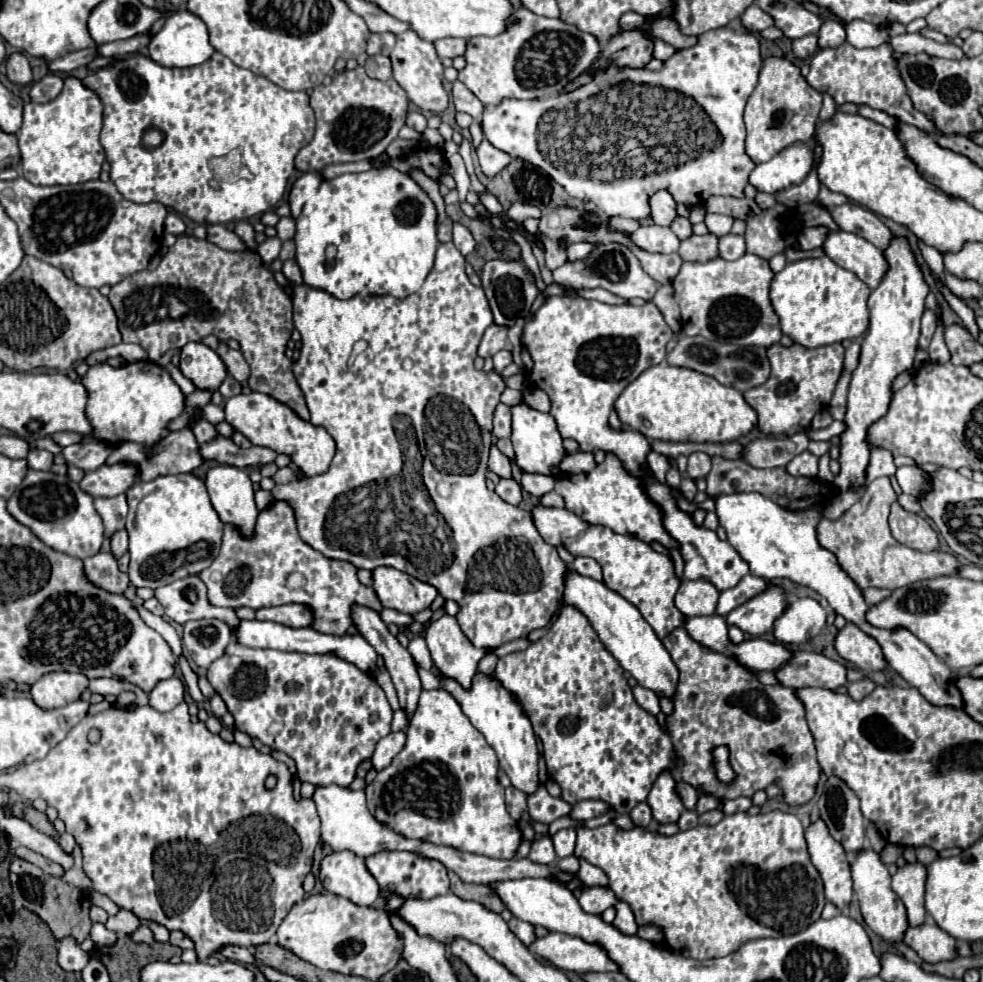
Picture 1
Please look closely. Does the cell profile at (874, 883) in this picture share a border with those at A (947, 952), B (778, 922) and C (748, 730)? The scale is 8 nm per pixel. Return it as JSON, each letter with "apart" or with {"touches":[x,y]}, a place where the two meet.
{"A":{"touches":[904,932]},"B":"apart","C":"apart"}

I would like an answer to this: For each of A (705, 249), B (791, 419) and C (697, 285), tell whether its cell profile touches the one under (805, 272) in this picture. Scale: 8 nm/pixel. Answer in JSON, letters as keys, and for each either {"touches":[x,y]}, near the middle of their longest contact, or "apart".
{"A":"apart","B":{"touches":[815,348]},"C":{"touches":[773,307]}}

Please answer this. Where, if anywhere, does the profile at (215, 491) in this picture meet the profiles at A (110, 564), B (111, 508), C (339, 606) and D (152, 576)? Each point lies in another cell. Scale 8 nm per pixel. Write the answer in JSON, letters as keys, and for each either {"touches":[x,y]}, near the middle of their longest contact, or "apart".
{"A":"apart","B":"apart","C":{"touches":[240,527]},"D":{"touches":[211,503]}}

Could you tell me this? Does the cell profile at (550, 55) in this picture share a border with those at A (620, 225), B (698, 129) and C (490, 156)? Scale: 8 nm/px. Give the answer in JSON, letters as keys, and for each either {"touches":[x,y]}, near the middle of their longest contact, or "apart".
{"A":"apart","B":{"touches":[525,99]},"C":"apart"}

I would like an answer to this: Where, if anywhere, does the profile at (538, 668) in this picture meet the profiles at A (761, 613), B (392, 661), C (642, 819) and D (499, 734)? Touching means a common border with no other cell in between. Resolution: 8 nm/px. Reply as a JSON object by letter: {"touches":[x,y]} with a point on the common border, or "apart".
{"A":"apart","B":"apart","C":{"touches":[636,805]},"D":{"touches":[504,687]}}

